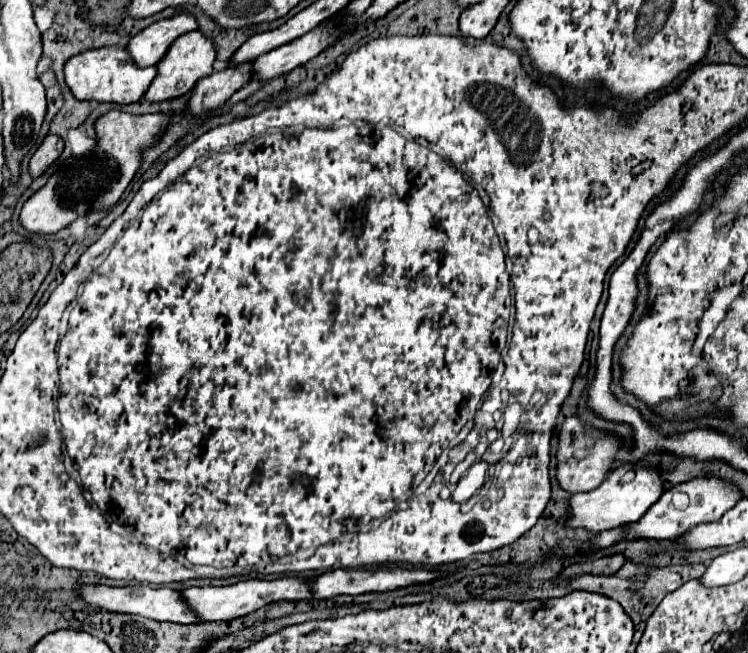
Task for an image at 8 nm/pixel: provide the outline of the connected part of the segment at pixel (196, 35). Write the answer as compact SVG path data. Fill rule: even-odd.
M200 30L182 34L170 46L166 58L156 64L158 76L150 84L150 88L146 92L146 100L148 102L162 102L162 100L172 100L172 98L180 98L180 96L188 94L200 78L214 72L214 60L216 60L216 48L214 48L212 40L208 40Z

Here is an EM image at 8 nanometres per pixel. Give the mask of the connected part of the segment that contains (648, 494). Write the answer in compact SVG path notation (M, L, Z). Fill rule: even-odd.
M620 466L618 470L614 470L596 490L592 492L582 492L582 494L572 494L568 508L568 526L570 528L584 528L588 532L602 532L602 530L610 530L610 528L618 528L624 524L632 524L638 518L642 518L646 514L646 510L658 502L658 498L662 496L662 482L660 482L660 474L656 468L638 468L634 472L634 478L624 478L626 470L632 466Z

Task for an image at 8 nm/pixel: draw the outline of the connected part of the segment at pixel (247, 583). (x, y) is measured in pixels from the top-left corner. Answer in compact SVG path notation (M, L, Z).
M278 578L278 580L242 580L232 586L208 586L208 588L188 588L182 592L188 600L188 606L202 618L210 622L230 622L236 618L242 618L246 614L256 612L258 608L272 604L272 602L300 602L300 600L312 600L310 592L310 580L304 578Z

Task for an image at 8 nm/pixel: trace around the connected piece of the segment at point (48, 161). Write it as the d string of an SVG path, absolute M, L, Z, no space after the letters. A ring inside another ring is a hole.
M48 134L30 160L30 174L34 178L42 176L62 156L62 152L64 152L64 140L56 134Z

